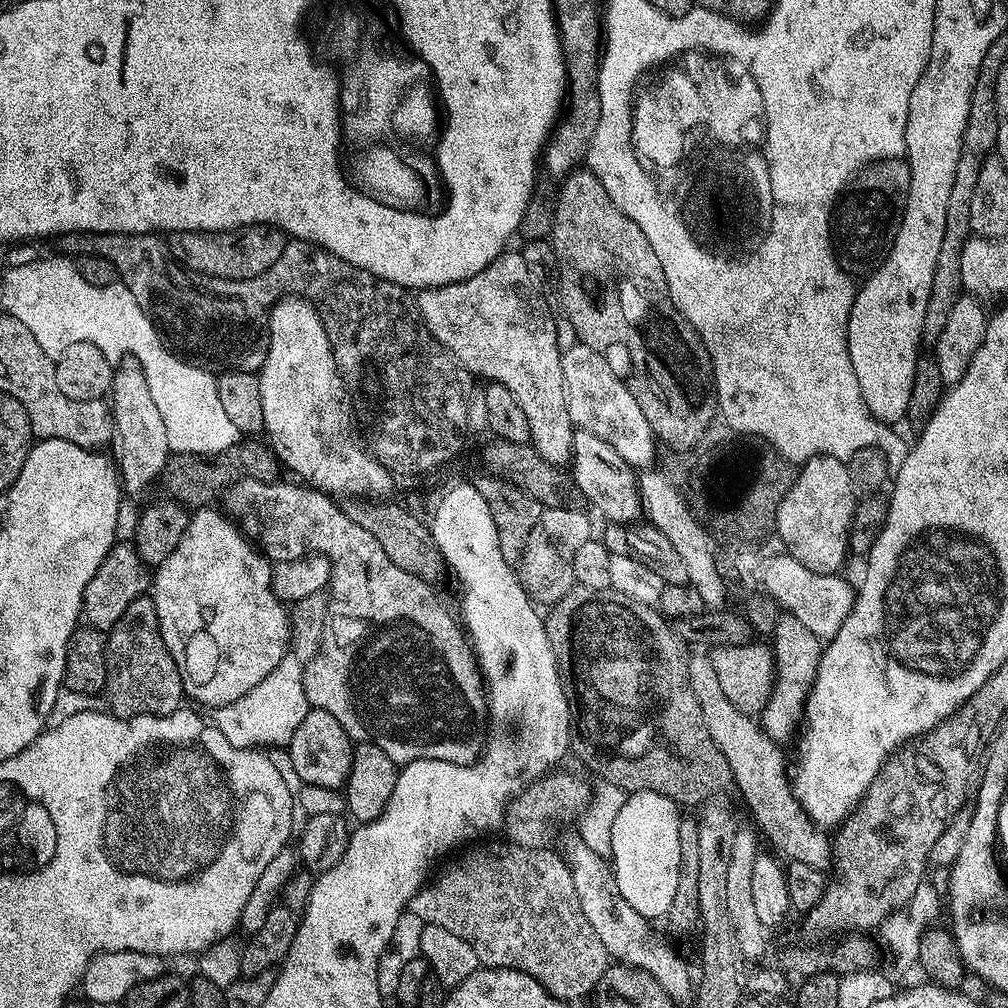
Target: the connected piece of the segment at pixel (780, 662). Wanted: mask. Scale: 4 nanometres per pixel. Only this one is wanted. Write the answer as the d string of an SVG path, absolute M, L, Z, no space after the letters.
M787 614L781 615L774 637L776 684L772 687L770 698L758 717L764 731L773 740L785 742L784 740L790 739L791 741L797 735L798 725L804 715L804 701L812 691L821 651L822 642L817 636L810 634L810 630L806 630L806 626L798 622L798 618Z

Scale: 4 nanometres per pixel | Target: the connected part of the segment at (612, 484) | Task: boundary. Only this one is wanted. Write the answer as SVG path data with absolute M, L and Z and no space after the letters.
M576 428L572 433L572 459L570 475L578 490L584 495L589 505L593 504L602 515L616 524L627 526L639 521L642 516L640 506L640 485L637 473L607 442L602 442L598 434L590 434L586 430Z

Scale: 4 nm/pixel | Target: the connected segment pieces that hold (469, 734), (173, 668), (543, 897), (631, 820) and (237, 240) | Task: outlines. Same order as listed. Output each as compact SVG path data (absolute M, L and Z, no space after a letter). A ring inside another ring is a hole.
M240 480L231 484L222 497L222 508L225 513L238 525L241 532L249 541L260 539L259 547L269 561L299 560L301 556L319 554L332 563L332 578L326 589L328 598L328 620L324 624L324 640L320 644L320 653L304 664L304 689L309 705L313 708L326 710L326 714L334 714L338 722L342 722L342 730L352 737L353 741L373 744L378 750L383 750L398 766L403 766L415 760L441 760L451 764L470 764L477 759L482 744L476 741L476 727L481 727L486 716L486 692L482 687L480 669L476 667L476 658L472 654L467 637L458 625L457 619L440 605L436 592L431 583L420 580L414 574L406 573L394 566L386 556L382 546L375 541L369 531L352 522L343 512L341 505L331 495L317 491L311 486L284 484L285 482L258 482L257 480ZM336 648L344 648L344 653L336 652Z
M145 594L130 602L130 606L126 606L126 614L118 618L111 632L107 633L107 638L108 673L104 692L112 715L125 718L165 716L174 714L182 707L186 700L184 683L174 658L170 658L170 650L166 650L151 595Z
M516 846L510 850L502 854L492 850L476 850L452 861L438 878L433 877L416 892L407 911L421 918L424 924L445 927L469 942L481 967L516 969L530 974L548 993L560 1000L575 1002L586 994L591 995L598 979L608 968L610 957L582 911L573 876L563 855L546 846Z
M633 792L625 795L622 810L618 810L618 818L614 818L614 826L610 834L610 863L612 873L616 876L618 890L622 890L622 898L638 910L638 914L649 918L663 917L672 901L672 892L678 890L680 877L680 843L678 830L682 819L681 809L677 803L661 793Z
M251 224L225 232L174 232L167 237L168 249L183 268L202 276L217 276L241 282L255 281L258 274L270 270L282 255L285 233L271 224Z

